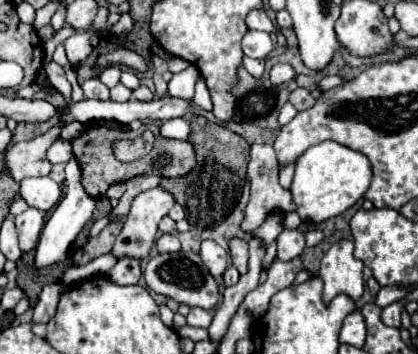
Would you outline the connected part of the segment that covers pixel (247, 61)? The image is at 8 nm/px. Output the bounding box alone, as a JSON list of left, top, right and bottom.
[242,56,264,78]

